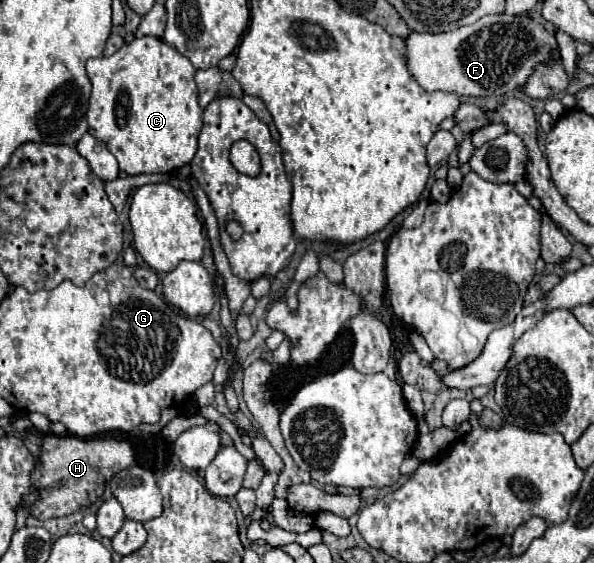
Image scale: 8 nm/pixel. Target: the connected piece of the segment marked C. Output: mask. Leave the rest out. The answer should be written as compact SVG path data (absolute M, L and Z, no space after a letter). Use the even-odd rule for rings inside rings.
M143 36L131 44L123 44L113 56L91 58L87 62L87 74L93 84L87 110L89 134L99 142L105 142L119 162L119 170L125 174L159 174L181 168L193 160L203 110L197 102L197 86L193 80L195 68L185 56L161 38Z

